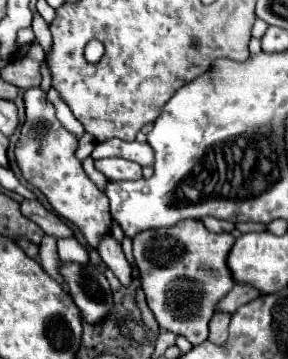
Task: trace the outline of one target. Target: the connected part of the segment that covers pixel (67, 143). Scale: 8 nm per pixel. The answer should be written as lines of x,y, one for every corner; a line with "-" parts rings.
40,87
24,91
26,103
26,123
22,125
20,139
16,145
16,161
22,177
38,187
50,201
52,209
74,223
86,237
88,245
96,247
102,233
110,231
110,209
108,197
88,179
82,163
74,157
78,139
68,133
56,119
54,107
46,101
46,93

